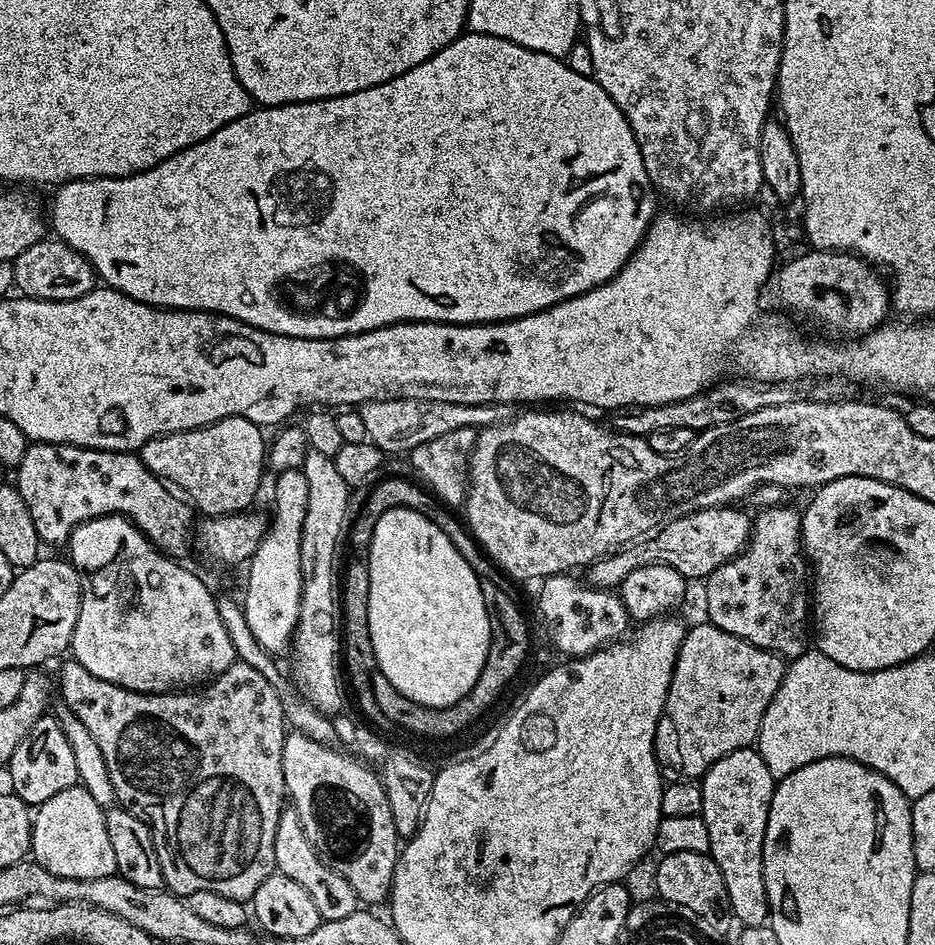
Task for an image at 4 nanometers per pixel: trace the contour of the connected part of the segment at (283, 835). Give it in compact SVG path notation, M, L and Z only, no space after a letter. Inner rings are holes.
M291 806L285 807L280 813L280 821L274 834L274 858L275 871L281 876L298 882L298 886L302 886L302 890L306 890L306 894L314 898L314 906L318 906L321 921L346 918L357 912L358 901L354 894L354 886L350 886L350 882L346 882L342 874L330 870L330 866L326 866L326 862L318 858L314 846L310 846L306 838L296 809Z

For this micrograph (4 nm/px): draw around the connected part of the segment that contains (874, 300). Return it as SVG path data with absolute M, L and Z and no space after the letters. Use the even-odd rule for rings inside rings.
M807 251L789 264L779 265L771 277L770 292L772 288L782 307L800 316L813 316L826 331L837 332L840 338L856 338L885 323L890 288L873 265L850 252Z

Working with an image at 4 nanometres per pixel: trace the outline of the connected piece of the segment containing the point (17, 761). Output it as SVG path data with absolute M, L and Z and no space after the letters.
M52 714L43 716L34 724L34 730L30 730L30 734L26 734L26 738L22 738L22 742L18 742L18 750L14 750L14 754L8 759L6 771L8 771L9 778L12 779L11 791L29 806L39 806L42 802L54 798L54 794L67 788L77 787L80 779L78 765L74 762L74 750L70 750L70 742L66 740L62 726Z

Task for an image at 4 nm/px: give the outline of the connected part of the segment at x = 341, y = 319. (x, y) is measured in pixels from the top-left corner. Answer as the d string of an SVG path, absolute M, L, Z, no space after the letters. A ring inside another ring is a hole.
M469 31L469 32L468 32L468 33L467 33L467 34L461 34L461 35L459 35L459 36L457 36L457 37L456 37L456 39L455 39L455 40L452 40L452 41L450 41L450 42L449 42L449 43L448 43L448 45L446 45L446 47L445 47L445 48L443 48L443 50L441 50L441 51L440 51L440 52L436 52L436 53L434 53L434 55L433 55L433 56L431 56L431 57L430 57L430 59L429 59L429 60L427 60L427 61L426 61L426 62L422 62L422 63L421 63L421 64L419 64L419 65L418 65L418 66L414 66L414 67L413 67L413 68L411 68L411 69L410 69L410 70L406 70L406 71L405 71L405 72L403 72L403 73L402 73L402 75L401 75L401 76L395 76L395 78L393 78L393 80L388 80L388 81L387 81L387 82L385 82L385 83L384 83L384 84L379 84L379 85L378 85L378 86L374 86L374 87L373 87L373 88L367 88L367 89L366 89L366 90L358 90L358 91L357 91L357 92L351 92L351 93L350 93L350 94L346 94L346 95L345 95L345 96L332 96L332 97L331 97L331 98L330 98L330 99L329 99L329 100L301 100L301 101L300 101L300 103L298 103L298 104L278 104L278 105L275 105L275 106L256 106L256 107L253 107L253 108L252 108L252 109L251 109L251 111L250 111L250 112L248 112L248 113L247 113L247 114L246 114L246 115L244 115L244 116L242 116L242 117L238 117L238 119L237 119L237 120L234 120L234 121L231 121L231 122L229 122L229 124L228 124L228 125L224 125L224 126L222 126L222 127L221 127L221 128L220 128L220 129L218 129L218 131L216 131L216 132L214 132L214 133L212 133L212 134L210 134L210 135L209 135L209 136L208 136L208 137L206 137L206 139L204 139L204 140L200 140L200 141L198 141L198 143L196 143L196 144L192 144L192 145L190 145L190 146L189 146L189 147L188 147L188 148L184 148L184 149L182 149L182 150L181 150L181 152L176 152L176 153L174 153L174 155L172 155L172 156L171 156L171 157L170 157L170 158L166 158L166 159L165 159L165 160L163 160L163 162L161 162L161 163L160 163L160 164L156 164L156 165L154 165L154 166L153 166L153 167L152 167L152 168L148 168L148 169L146 169L146 171L144 171L144 172L135 172L135 173L134 173L134 174L133 174L133 175L132 175L132 176L119 176L119 177L118 177L118 178L106 178L106 177L105 177L105 176L97 176L97 177L95 177L95 178L81 178L81 179L79 179L79 180L69 180L69 181L68 181L68 183L66 183L66 184L62 184L62 185L59 185L59 187L57 187L57 188L56 188L56 189L55 189L55 192L56 192L56 197L54 197L54 198L53 198L53 200L52 200L52 220L51 220L51 216L50 216L50 228L51 228L51 231L52 231L52 228L53 228L53 230L54 230L54 231L56 231L56 232L53 232L53 233L54 233L54 236L55 236L55 239L58 239L58 240L61 240L61 242L62 242L62 243L63 243L63 244L68 244L68 245L70 245L70 246L71 246L71 248L72 248L72 249L74 249L74 250L75 250L75 252L80 252L80 253L81 253L81 254L82 254L82 255L83 255L83 256L85 256L85 257L86 257L86 258L87 258L87 260L89 260L89 261L90 261L90 263L92 263L92 267L93 267L93 269L94 269L94 271L95 271L95 273L96 273L96 275L97 275L97 277L99 277L99 279L100 279L100 280L101 280L101 281L103 281L103 283L104 283L104 284L105 284L105 285L107 285L107 287L110 287L110 288L117 288L117 289L118 289L118 291L119 291L119 292L121 292L121 293L122 293L122 294L126 294L126 295L127 295L127 296L129 296L129 297L130 297L130 298L134 298L134 299L135 299L135 300L137 300L137 301L138 301L138 302L142 302L142 303L143 303L143 304L153 304L153 306L154 306L154 307L155 307L155 308L184 308L184 309L186 309L186 310L187 310L187 311L188 311L188 312L216 312L216 313L218 313L218 315L220 315L220 316L232 316L232 317L233 317L233 318L235 318L235 319L236 319L236 320L241 320L241 321L242 321L242 322L246 322L246 323L247 323L247 324L249 324L249 325L250 325L250 326L254 326L254 327L255 327L255 328L257 328L257 329L258 329L258 330L266 330L266 331L267 331L267 332L269 332L269 333L270 333L270 334L282 334L282 335L283 335L283 336L297 336L297 337L298 337L298 338L310 338L310 339L311 339L311 340L313 340L313 339L314 339L314 338L338 338L338 337L339 337L339 336L349 336L349 335L350 335L350 334L358 334L358 333L359 333L359 332L369 332L369 331L370 331L370 330L378 330L378 329L379 329L379 328L381 328L381 327L382 327L382 326L390 326L390 325L391 325L391 324L408 324L408 323L409 323L409 322L410 322L410 321L412 321L412 320L429 320L429 321L430 321L430 322L434 322L434 323L435 323L435 324L497 324L497 323L498 323L498 322L502 322L502 321L503 321L503 320L517 320L517 319L518 319L518 318L522 318L522 317L523 317L523 316L529 316L529 315L530 315L530 314L534 314L534 313L535 313L535 312L541 312L541 311L542 311L542 310L546 310L546 309L547 309L547 308L549 308L549 307L550 307L550 306L554 306L554 305L555 305L555 304L557 304L557 303L558 303L558 302L562 302L562 301L563 301L563 300L569 300L569 299L570 299L570 298L574 298L574 297L575 297L575 296L581 296L581 295L582 295L582 294L583 294L583 292L588 292L588 291L589 291L589 290L590 290L590 289L592 289L592 288L596 288L596 287L598 287L598 285L600 285L600 284L605 284L605 283L606 283L606 282L607 282L607 280L613 280L613 278L615 278L615 277L616 277L616 275L617 275L617 274L619 274L619 272L621 272L621 271L622 271L622 270L623 270L623 268L624 268L624 266L625 266L625 264L627 264L627 263L628 263L628 260L629 260L629 259L630 259L630 257L632 257L632 255L633 255L633 254L635 254L635 252L636 252L636 249L637 249L637 248L639 248L639 247L640 247L640 245L641 245L641 244L643 244L643 242L644 242L644 236L645 236L645 235L647 235L647 233L648 233L648 228L649 228L649 227L650 227L650 225L652 225L652 217L653 217L653 216L655 216L655 215L657 215L657 212L658 212L658 207L657 207L657 208L656 208L656 200L657 200L657 201L658 201L658 196L657 196L657 193L656 193L656 192L655 192L655 191L654 191L654 189L653 189L653 187L652 187L652 180L651 180L651 179L650 179L650 177L648 177L648 171L647 171L647 170L646 170L646 166L645 166L645 165L644 165L644 163L643 163L643 162L642 162L642 154L641 154L641 153L640 153L640 144L639 144L639 143L638 143L638 141L636 141L636 136L635 136L635 134L634 134L634 133L633 133L633 132L632 132L632 127L631 127L631 126L630 126L630 122L629 122L629 121L628 121L628 120L627 120L627 119L626 119L626 117L624 117L624 115L623 115L623 114L622 114L622 110L621 110L621 109L620 109L620 107L618 107L618 106L617 106L617 105L616 105L616 104L615 104L615 103L614 103L614 102L613 102L613 100L612 100L612 99L611 99L611 98L610 98L610 94L606 94L606 90L602 90L602 86L601 86L601 85L600 85L600 84L599 84L599 82L597 82L597 80L596 80L596 79L595 79L595 78L593 78L593 77L592 77L592 76L591 76L591 75L588 75L588 74L585 74L585 76L583 76L583 74L582 74L582 73L580 73L580 72L575 72L575 70L574 70L574 69L572 69L572 68L571 68L571 66L570 66L570 65L568 65L568 64L564 64L564 63L568 63L568 62L565 62L565 61L564 61L564 60L563 60L563 59L561 59L561 57L558 57L558 56L551 56L551 55L550 55L550 54L546 54L546 53L545 53L545 52L535 52L535 51L534 51L534 50L530 50L530 49L529 49L529 48L523 48L523 47L522 47L522 46L518 46L518 45L517 45L517 44L515 44L515 43L514 43L514 42L506 42L506 38L494 38L494 37L493 37L493 36L487 36L487 35L486 35L486 34L482 34L482 33L481 33L481 32L474 32L474 31ZM319 259L324 259L324 260L327 260L327 261L330 261L330 260L331 260L331 259L337 259L337 260L338 260L338 262L346 262L346 263L347 263L347 264L348 264L348 267L349 267L349 268L355 268L355 269L356 269L356 271L357 271L357 273L358 273L358 276L359 276L359 279L360 279L360 280L361 280L361 281L362 281L362 293L363 293L363 300L362 300L362 301L361 301L361 303L360 303L360 304L358 304L358 306L357 306L357 309L356 309L356 310L354 310L354 311L353 311L353 312L350 312L350 313L348 313L348 315L346 315L346 316L334 316L334 315L331 315L331 314L325 314L325 316L307 316L307 314L306 314L306 313L304 313L304 310L297 310L297 309L296 309L296 308L295 308L295 307L292 307L292 306L289 306L289 305L288 305L288 304L287 304L287 303L285 303L285 301L283 301L283 300L279 300L279 299L278 299L278 298L274 298L274 286L276 286L276 285L277 285L277 281L279 281L279 280L280 280L280 277L281 277L281 276L284 276L284 273L285 273L285 272L287 272L287 271L289 271L289 270L291 270L291 268L293 268L293 267L294 267L294 266L306 266L306 265L307 265L307 263L309 263L309 262L314 262L314 261L315 261L315 260L319 260Z

